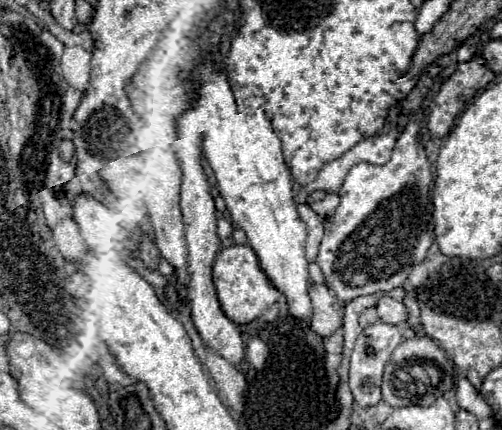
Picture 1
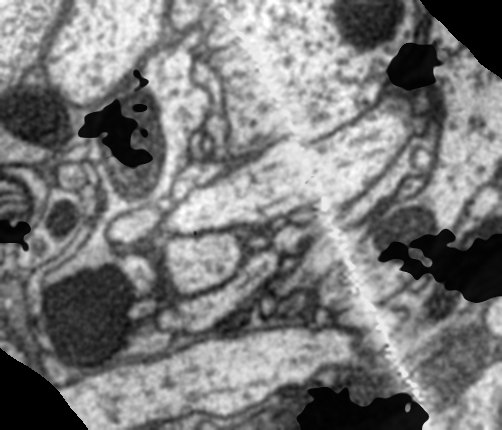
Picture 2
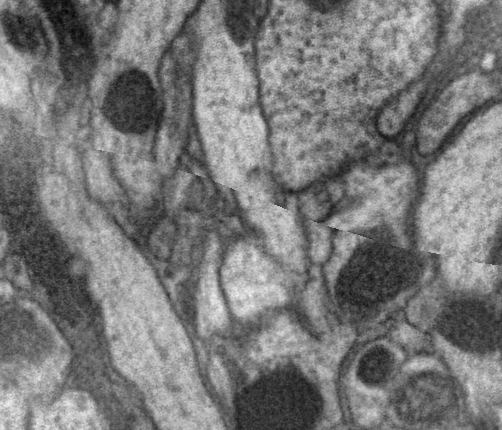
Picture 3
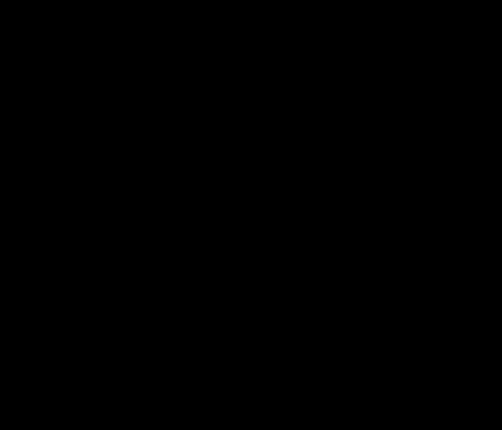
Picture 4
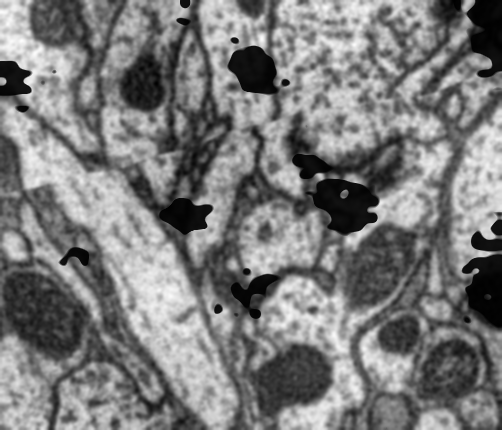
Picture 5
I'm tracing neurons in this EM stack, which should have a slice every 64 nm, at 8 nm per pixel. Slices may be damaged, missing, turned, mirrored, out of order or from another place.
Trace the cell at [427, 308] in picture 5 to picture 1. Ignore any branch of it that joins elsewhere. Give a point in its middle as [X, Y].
[393, 312]

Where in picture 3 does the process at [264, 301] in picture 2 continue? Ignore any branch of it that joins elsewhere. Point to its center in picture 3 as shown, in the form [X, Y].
[192, 226]

